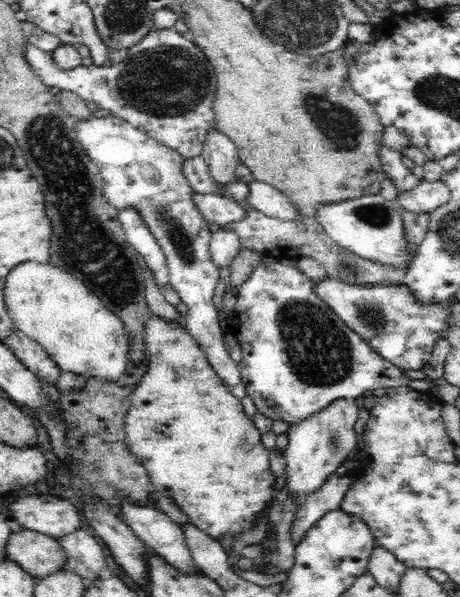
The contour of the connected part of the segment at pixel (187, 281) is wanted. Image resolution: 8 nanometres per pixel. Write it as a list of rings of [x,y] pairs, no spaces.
[[[113,114],[108,117],[91,116],[89,119],[79,120],[75,124],[75,128],[77,129],[77,138],[83,145],[85,153],[100,168],[103,180],[103,195],[105,195],[106,200],[119,211],[127,208],[135,209],[163,249],[169,269],[170,285],[178,293],[181,302],[188,306],[184,327],[199,343],[200,349],[204,351],[212,369],[216,371],[225,386],[228,386],[228,391],[239,399],[245,398],[247,394],[242,382],[240,366],[238,362],[229,357],[225,349],[223,337],[226,334],[223,334],[219,325],[217,308],[211,301],[213,300],[215,286],[220,279],[220,269],[216,267],[209,250],[212,240],[212,233],[209,230],[210,224],[196,209],[196,203],[192,199],[196,193],[183,173],[185,158],[179,151],[157,142],[157,139],[151,138],[144,131]]]

